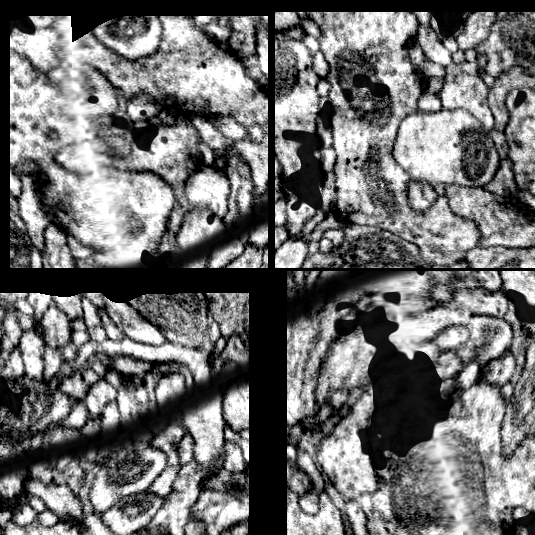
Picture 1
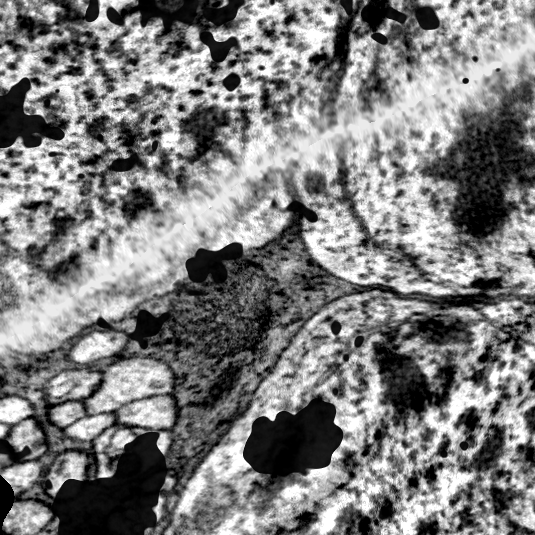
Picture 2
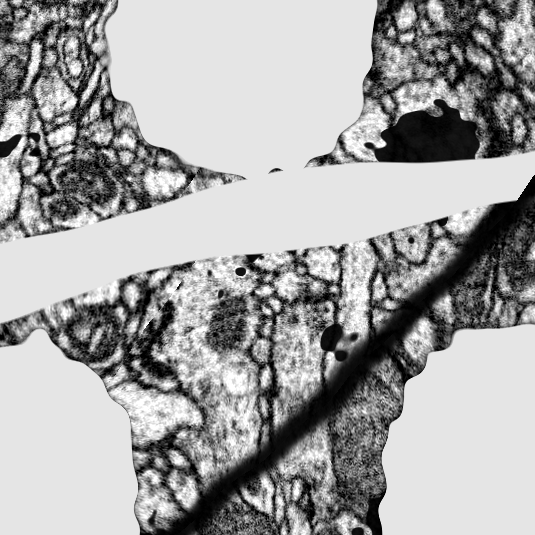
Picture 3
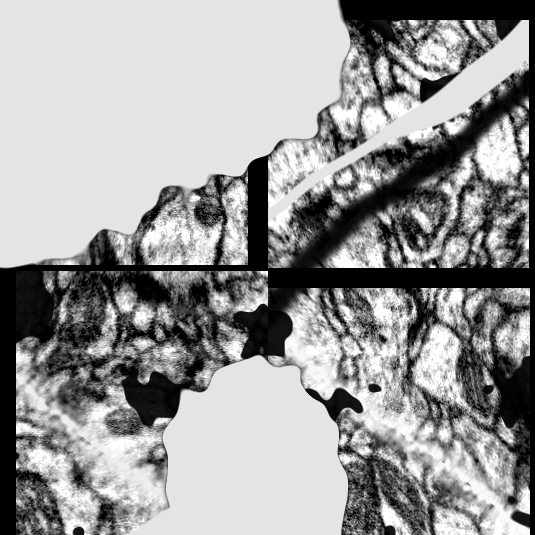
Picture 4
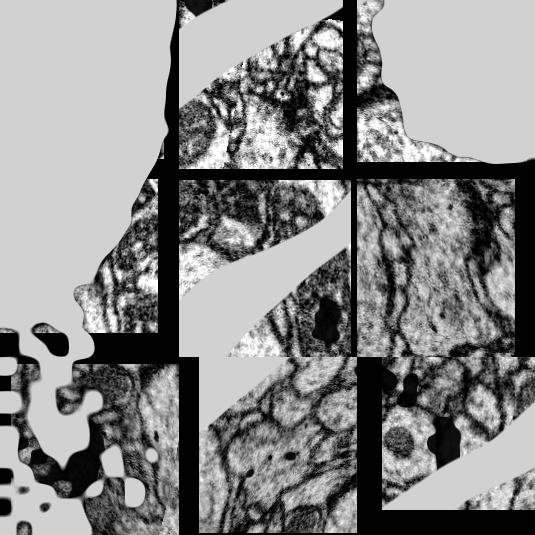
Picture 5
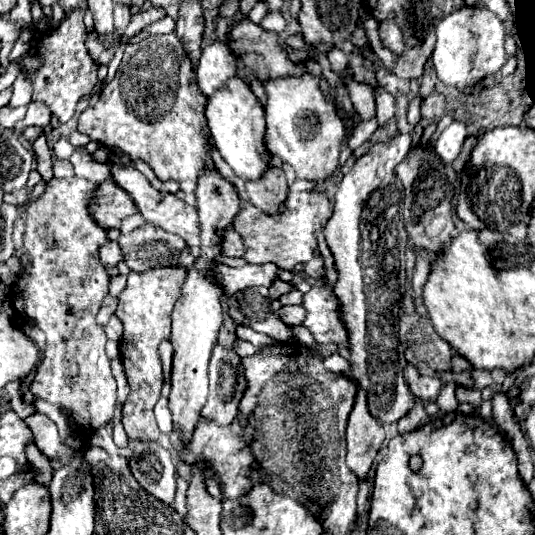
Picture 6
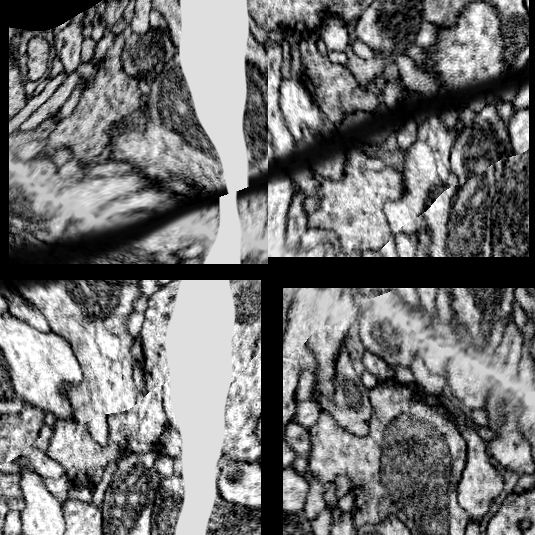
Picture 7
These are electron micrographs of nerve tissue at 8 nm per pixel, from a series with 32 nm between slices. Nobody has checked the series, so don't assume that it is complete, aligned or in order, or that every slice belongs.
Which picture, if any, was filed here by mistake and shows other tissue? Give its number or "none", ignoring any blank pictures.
2

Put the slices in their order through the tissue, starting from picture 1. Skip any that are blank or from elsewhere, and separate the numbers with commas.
1, 7, 3, 4, 6, 5

